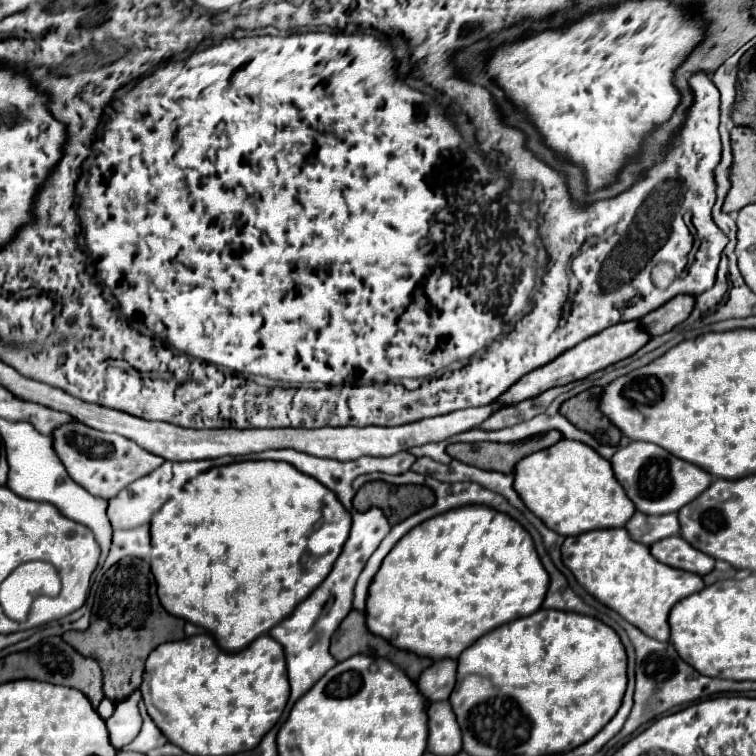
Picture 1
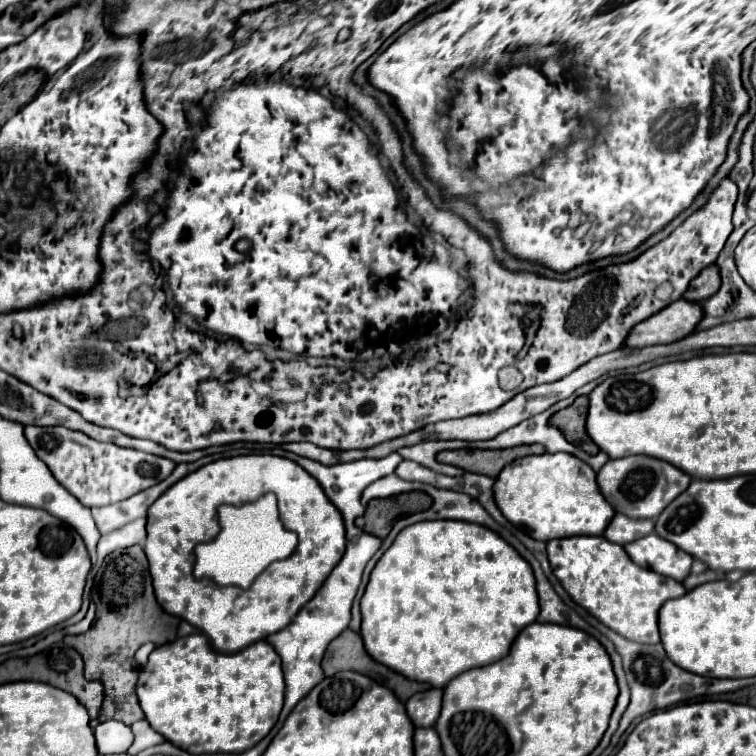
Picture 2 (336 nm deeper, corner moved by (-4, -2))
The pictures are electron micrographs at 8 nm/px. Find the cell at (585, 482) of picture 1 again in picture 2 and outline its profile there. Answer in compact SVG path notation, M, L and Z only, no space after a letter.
M564 452L514 460L498 474L492 490L504 518L542 542L576 534L602 534L614 516L612 506L598 492L596 472Z

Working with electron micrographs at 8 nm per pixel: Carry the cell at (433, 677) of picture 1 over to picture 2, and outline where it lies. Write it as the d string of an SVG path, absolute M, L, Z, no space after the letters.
M438 688L414 694L406 702L406 712L416 728L434 726L434 720L438 718L438 708L442 708L442 690Z

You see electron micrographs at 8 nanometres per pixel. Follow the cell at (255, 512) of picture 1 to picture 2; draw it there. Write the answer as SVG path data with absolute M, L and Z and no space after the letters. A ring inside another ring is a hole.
M250 454L250 456L234 456L234 458L222 458L212 464L206 464L192 472L190 476L184 476L178 480L178 484L170 486L148 510L148 524L146 524L146 546L144 552L148 556L150 564L150 576L154 584L154 594L158 604L164 608L164 612L178 616L192 626L200 628L212 642L212 646L218 652L238 652L258 640L264 640L266 636L282 630L288 626L298 610L316 594L316 590L324 584L332 568L340 562L346 546L346 530L342 516L338 508L328 500L328 496L322 492L320 484L296 462L280 456L270 454ZM274 492L278 498L278 512L284 528L298 534L298 548L296 552L280 562L270 564L248 590L242 590L238 586L216 586L210 580L196 580L192 576L194 568L194 546L200 542L212 540L220 532L218 526L218 506L220 504L244 504L248 500L256 500L258 496Z

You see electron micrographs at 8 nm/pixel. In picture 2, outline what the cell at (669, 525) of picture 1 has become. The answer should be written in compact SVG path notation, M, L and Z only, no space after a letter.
M616 514L612 518L612 522L608 524L608 528L604 530L604 538L624 546L624 544L634 542L652 532L654 532L654 520L632 520L628 516Z

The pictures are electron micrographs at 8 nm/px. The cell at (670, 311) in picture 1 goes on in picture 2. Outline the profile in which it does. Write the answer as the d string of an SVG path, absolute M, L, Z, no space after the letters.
M716 264L704 268L688 286L684 298L690 302L702 302L710 298L720 288L720 270Z

